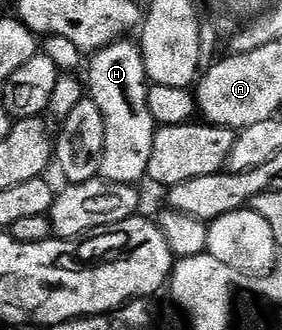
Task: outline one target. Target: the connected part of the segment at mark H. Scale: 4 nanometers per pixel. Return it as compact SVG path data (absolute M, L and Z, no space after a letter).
M132 41L112 43L109 47L104 47L91 56L86 67L86 72L88 71L86 87L90 92L90 99L92 95L93 101L96 102L93 103L95 110L102 113L104 128L106 129L106 145L104 146L104 156L100 162L100 175L110 180L111 183L136 185L139 184L140 178L143 180L147 176L150 157L154 153L154 137L158 130L158 124L152 116L150 84L144 64L144 55L135 42L128 42Z

